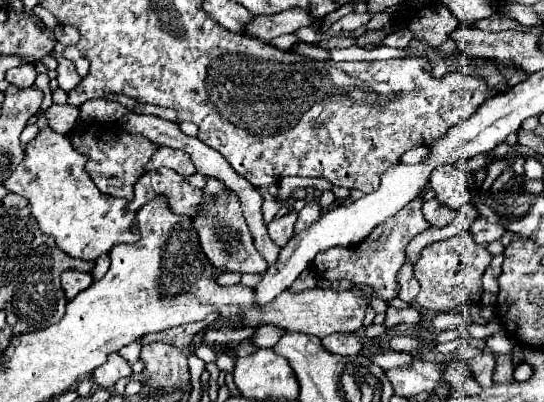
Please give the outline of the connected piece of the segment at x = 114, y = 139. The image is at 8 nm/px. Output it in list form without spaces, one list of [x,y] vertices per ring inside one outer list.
[[[93,124],[87,126],[87,130],[83,132],[73,132],[73,136],[69,138],[71,138],[71,146],[87,156],[85,172],[91,176],[95,186],[105,194],[127,200],[131,200],[133,196],[135,180],[139,180],[139,176],[147,172],[145,164],[151,160],[155,148],[159,148],[159,144],[147,140],[145,136],[127,132],[119,124],[107,124],[107,126]]]

